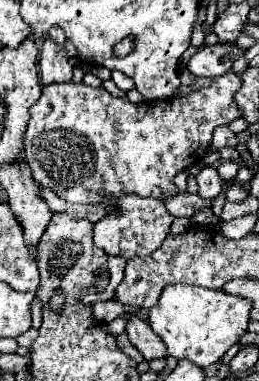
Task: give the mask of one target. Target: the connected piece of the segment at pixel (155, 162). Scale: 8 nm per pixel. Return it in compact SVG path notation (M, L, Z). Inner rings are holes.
M224 73L212 79L212 85L192 91L188 95L176 95L136 105L126 97L114 97L104 87L92 89L84 83L68 81L66 85L46 85L42 97L30 107L30 123L24 133L26 163L32 169L32 177L40 185L48 185L60 199L68 203L98 203L106 193L124 195L136 193L142 197L164 199L174 193L174 175L188 169L204 157L210 147L212 131L218 125L226 125L240 117L234 105L234 93L242 81L238 75Z

